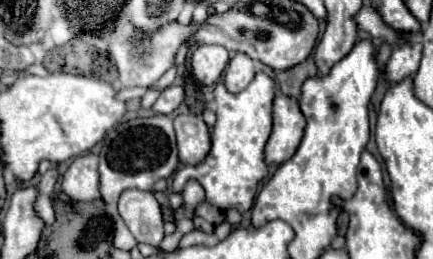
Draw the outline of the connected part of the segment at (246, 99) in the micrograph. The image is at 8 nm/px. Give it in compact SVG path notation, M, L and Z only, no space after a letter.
M257 73L247 89L241 93L225 91L223 83L215 87L215 111L217 123L211 133L211 151L199 165L183 165L175 171L171 189L181 191L187 179L197 179L207 193L207 203L221 211L237 209L249 211L253 207L257 187L267 177L269 167L265 163L265 145L271 135L271 103L273 103L273 79L265 73Z

